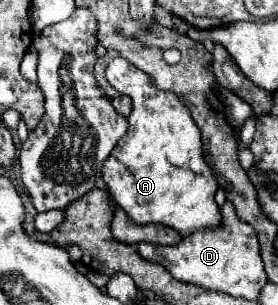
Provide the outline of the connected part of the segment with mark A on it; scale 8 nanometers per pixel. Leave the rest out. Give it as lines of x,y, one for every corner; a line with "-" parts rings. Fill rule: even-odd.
112,60
106,68
106,80
112,88
132,98
128,132
120,138
102,168
102,180
114,202
124,208
136,224
158,222
180,234
190,234
200,228
218,228
222,224
220,206
214,200
218,182
204,160
200,130
190,110
174,92
158,90
154,84
150,90
148,76
132,68
126,60

